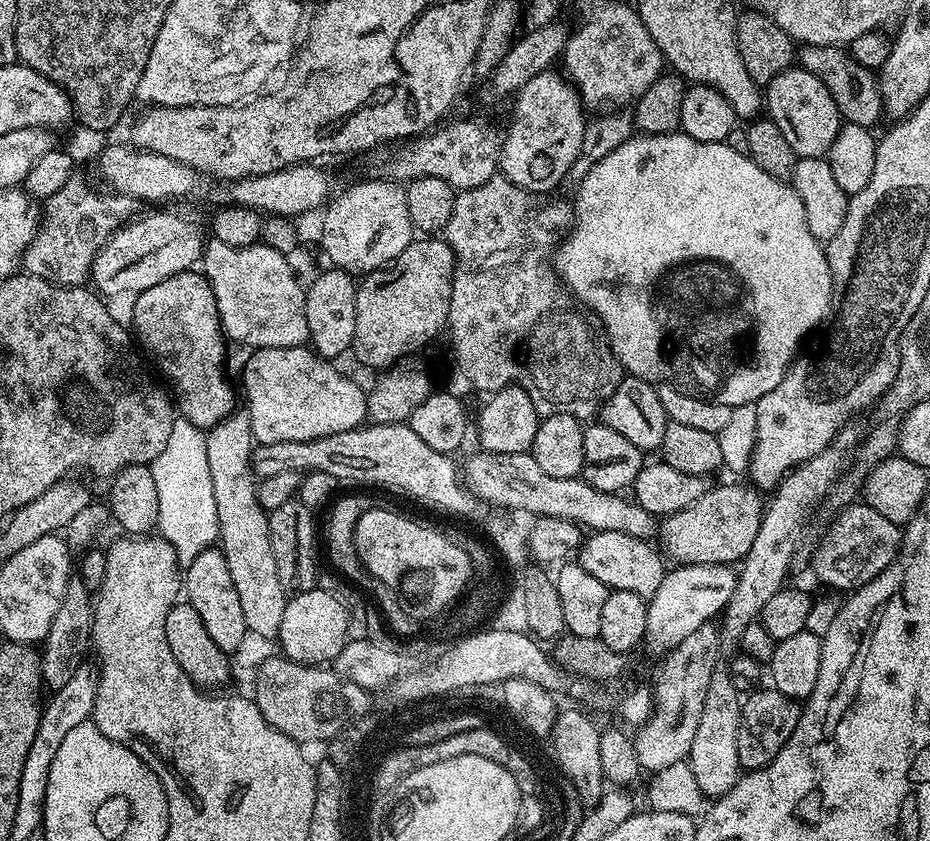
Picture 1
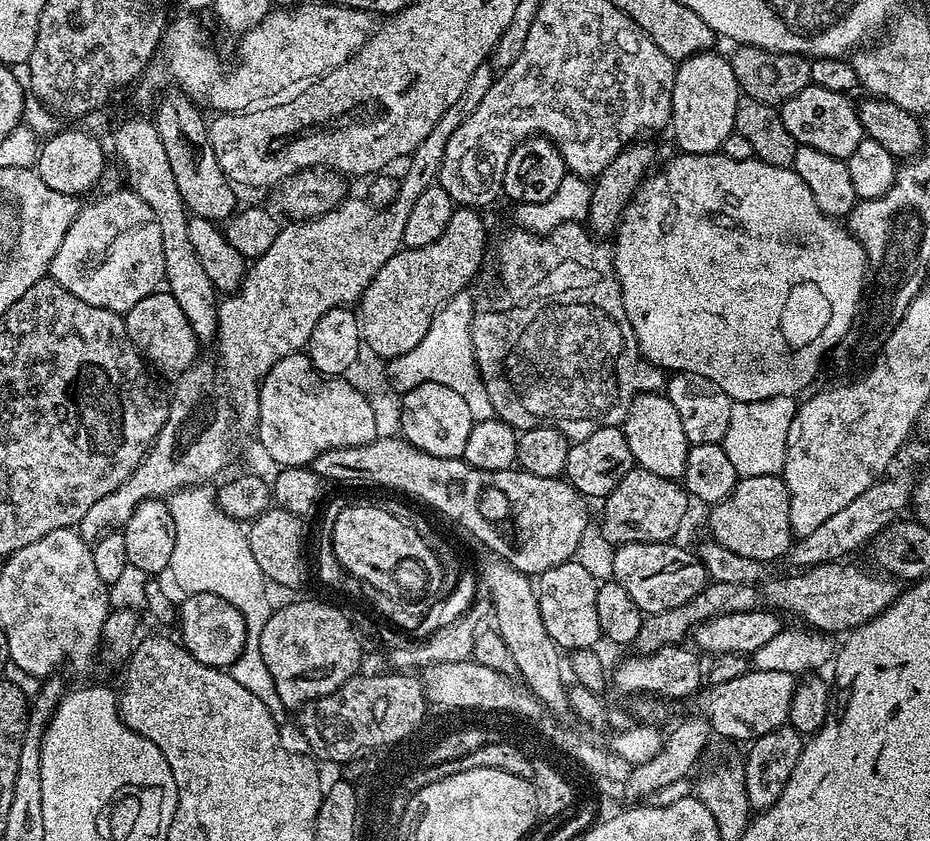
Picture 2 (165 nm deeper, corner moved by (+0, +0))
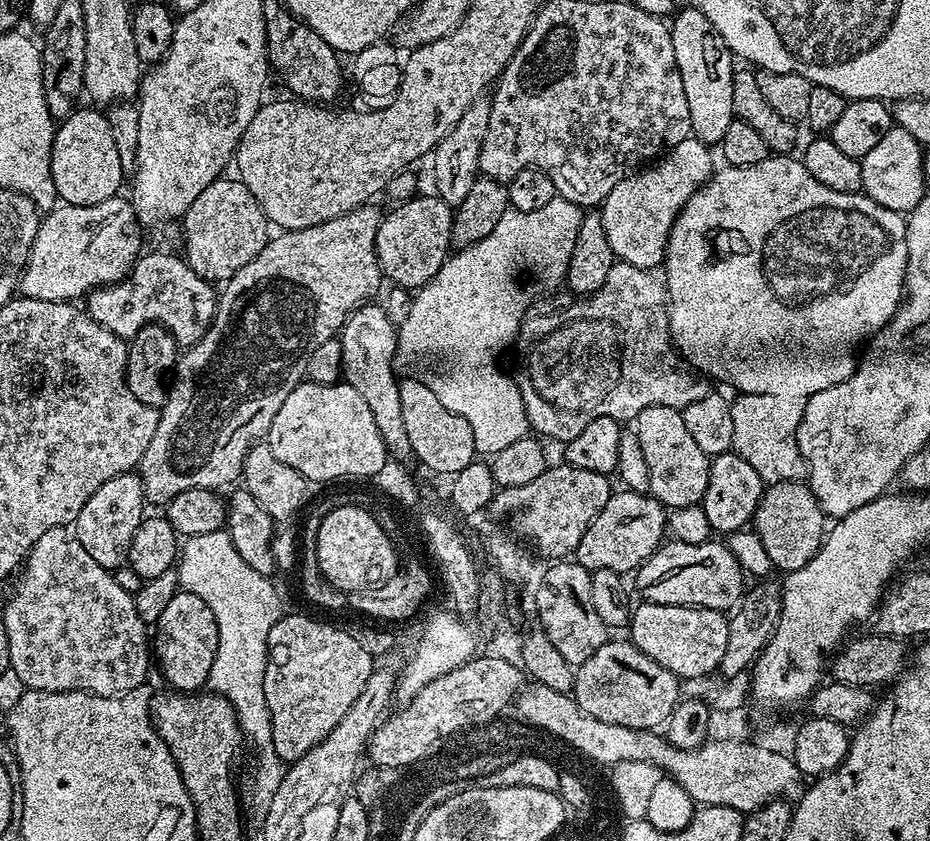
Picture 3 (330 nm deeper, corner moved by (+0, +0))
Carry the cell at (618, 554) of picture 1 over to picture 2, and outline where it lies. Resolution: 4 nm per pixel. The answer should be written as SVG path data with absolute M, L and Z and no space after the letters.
M676 542L662 544L622 544L613 554L611 579L638 602L641 612L651 614L662 610L674 610L682 602L690 602L709 583L707 569L690 551L679 548Z

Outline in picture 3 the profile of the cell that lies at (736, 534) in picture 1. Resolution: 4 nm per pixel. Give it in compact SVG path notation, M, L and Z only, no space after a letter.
M783 480L765 491L759 506L756 507L751 527L762 540L773 569L781 568L781 573L787 574L802 570L802 566L806 566L810 558L818 554L826 535L826 517L807 483L800 480Z

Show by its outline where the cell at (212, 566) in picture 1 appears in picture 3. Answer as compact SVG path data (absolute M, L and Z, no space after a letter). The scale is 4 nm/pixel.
M177 590L166 610L162 610L162 618L158 618L154 625L154 652L160 655L160 664L168 679L167 687L177 692L201 691L208 683L217 650L218 622L214 622L210 606L206 606L198 594Z

